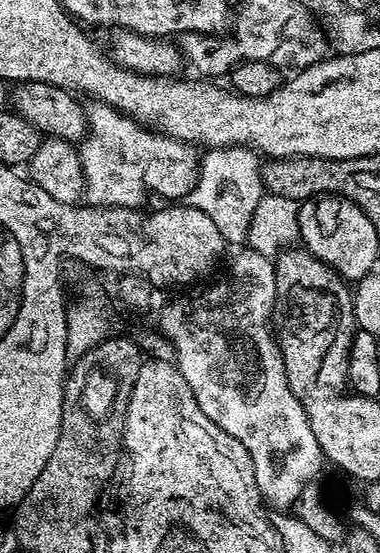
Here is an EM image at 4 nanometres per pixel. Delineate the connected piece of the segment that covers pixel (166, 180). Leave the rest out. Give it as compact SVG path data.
M103 102L86 106L86 136L78 146L86 181L85 201L91 206L141 207L149 194L162 200L182 200L198 179L200 154L189 142L169 138L135 122Z

